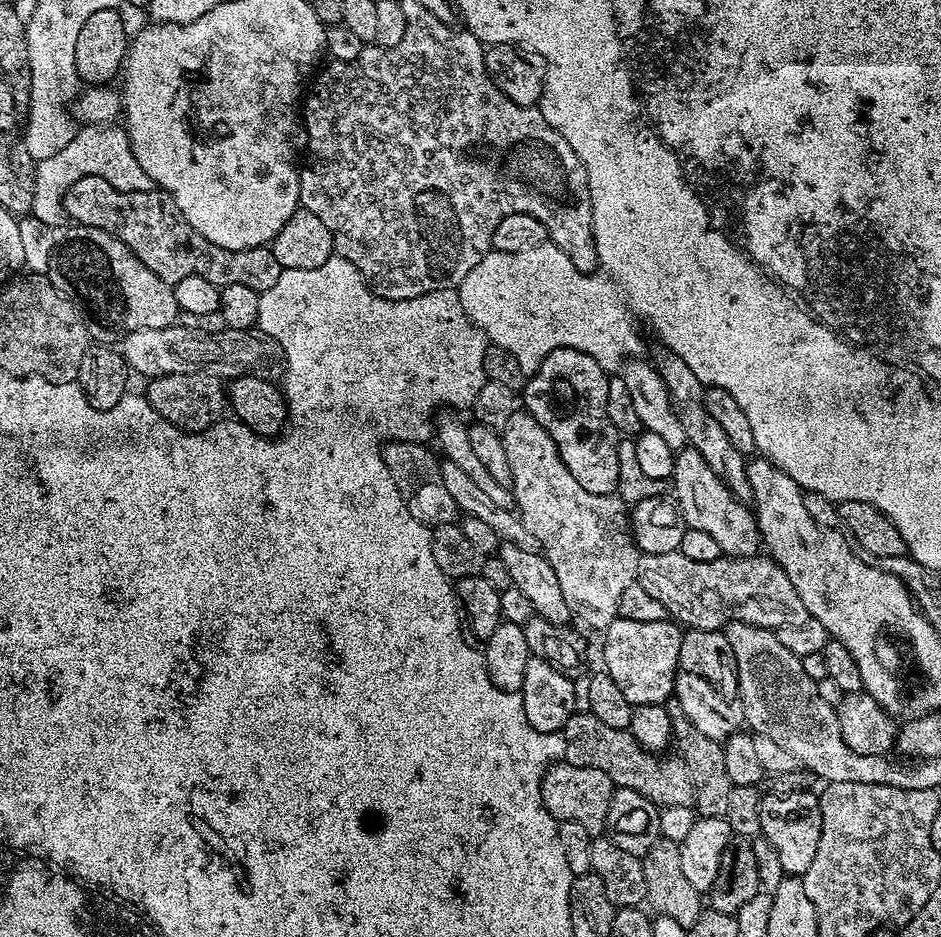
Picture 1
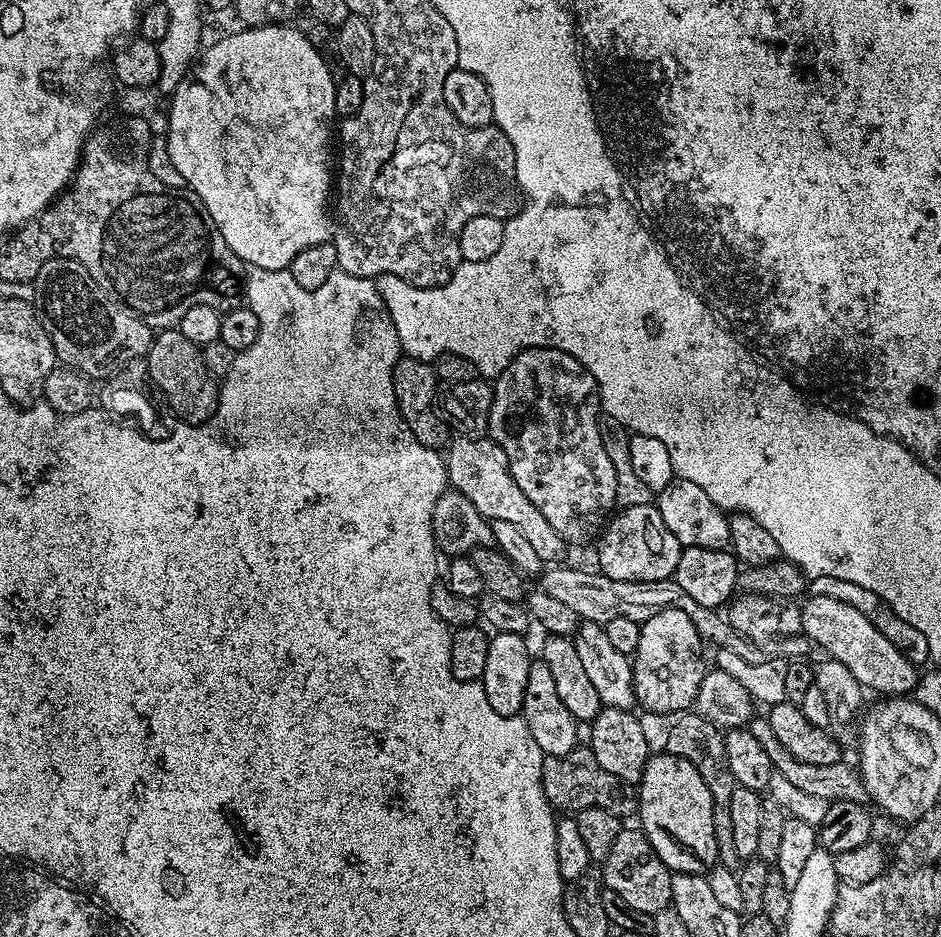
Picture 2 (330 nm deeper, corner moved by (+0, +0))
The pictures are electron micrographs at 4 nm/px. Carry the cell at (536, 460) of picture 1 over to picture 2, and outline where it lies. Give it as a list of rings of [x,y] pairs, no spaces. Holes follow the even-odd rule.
[[[457,435],[447,445],[446,463],[448,465],[448,484],[455,491],[462,493],[475,508],[484,515],[485,520],[501,520],[518,526],[522,534],[526,534],[526,542],[534,546],[534,551],[542,562],[552,562],[555,556],[560,556],[566,551],[564,539],[542,518],[542,512],[522,490],[518,490],[518,482],[508,469],[508,459],[498,445],[493,444],[488,438],[473,438]]]

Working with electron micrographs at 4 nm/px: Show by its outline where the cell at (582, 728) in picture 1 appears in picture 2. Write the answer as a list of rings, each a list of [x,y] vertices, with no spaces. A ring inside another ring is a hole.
[[[578,746],[570,754],[559,758],[545,759],[542,766],[542,782],[544,793],[553,809],[565,808],[565,813],[575,814],[587,808],[610,810],[610,814],[621,818],[635,813],[638,808],[638,792],[635,787],[622,778],[614,778],[614,774],[602,770],[598,766],[598,758],[594,758],[591,747]]]

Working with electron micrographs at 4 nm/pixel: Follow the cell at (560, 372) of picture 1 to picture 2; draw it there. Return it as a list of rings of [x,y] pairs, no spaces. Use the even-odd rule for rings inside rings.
[[[527,348],[513,358],[500,376],[495,377],[487,435],[493,444],[504,451],[510,474],[514,482],[518,482],[518,490],[522,490],[522,494],[526,494],[526,498],[538,506],[542,518],[554,526],[568,546],[591,545],[605,527],[610,513],[617,507],[614,465],[606,450],[602,450],[602,434],[598,434],[601,415],[600,387],[596,384],[594,374],[590,374],[590,370],[586,370],[578,358],[562,350]]]

